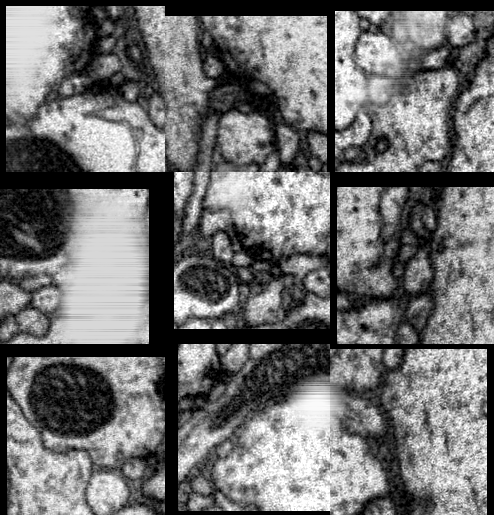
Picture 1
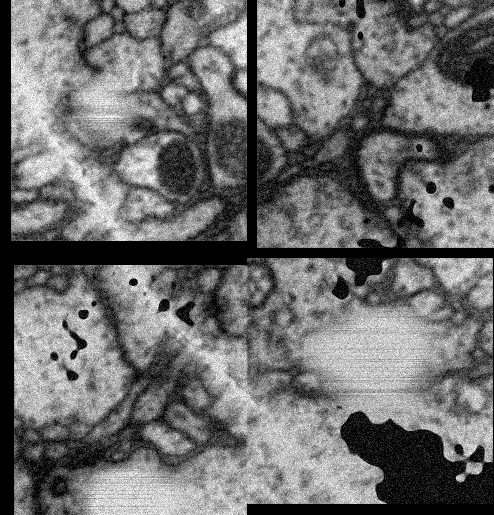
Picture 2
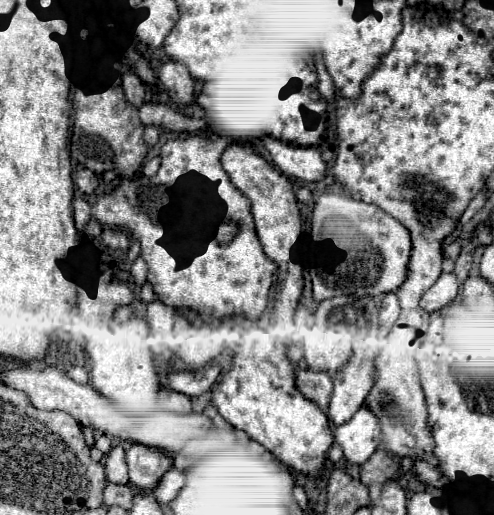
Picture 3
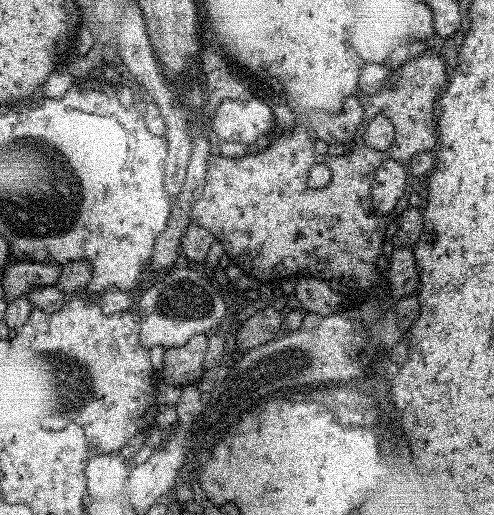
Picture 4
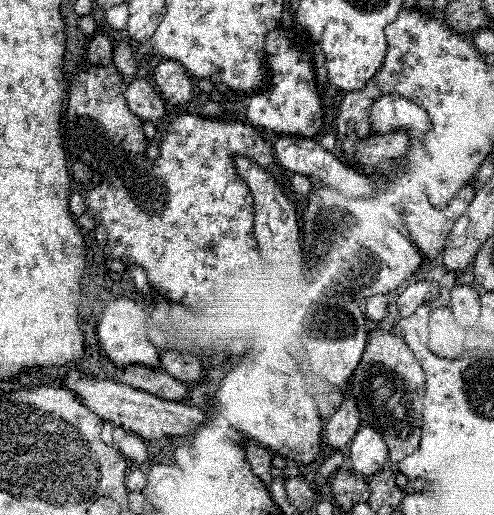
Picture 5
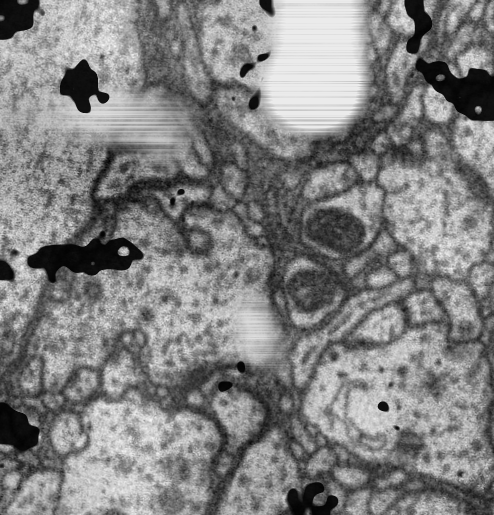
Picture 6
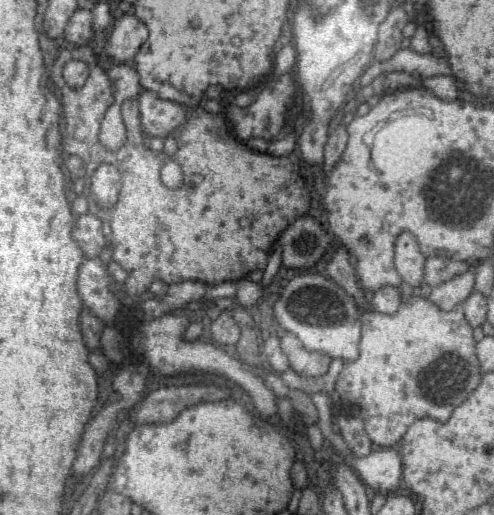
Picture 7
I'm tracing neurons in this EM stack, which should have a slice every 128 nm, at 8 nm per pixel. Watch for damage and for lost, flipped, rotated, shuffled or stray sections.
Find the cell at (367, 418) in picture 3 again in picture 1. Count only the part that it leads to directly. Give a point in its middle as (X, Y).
(106, 494)

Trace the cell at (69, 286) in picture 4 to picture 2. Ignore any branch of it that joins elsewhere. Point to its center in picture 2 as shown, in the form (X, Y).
(273, 108)

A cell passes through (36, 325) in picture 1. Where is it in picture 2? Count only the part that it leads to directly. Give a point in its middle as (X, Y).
(188, 21)

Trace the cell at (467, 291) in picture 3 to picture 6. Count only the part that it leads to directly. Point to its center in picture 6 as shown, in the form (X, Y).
(481, 274)

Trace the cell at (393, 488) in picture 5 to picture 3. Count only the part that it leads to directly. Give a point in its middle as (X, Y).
(380, 467)

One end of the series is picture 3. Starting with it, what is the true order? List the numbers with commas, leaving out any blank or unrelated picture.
3, 5, 2, 6, 7, 4, 1

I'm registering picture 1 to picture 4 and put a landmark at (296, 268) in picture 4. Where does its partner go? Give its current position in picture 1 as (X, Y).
(305, 254)

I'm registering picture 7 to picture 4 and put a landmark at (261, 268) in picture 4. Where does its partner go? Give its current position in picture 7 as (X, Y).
(232, 268)

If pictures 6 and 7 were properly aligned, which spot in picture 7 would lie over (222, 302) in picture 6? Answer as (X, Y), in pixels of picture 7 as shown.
(236, 208)

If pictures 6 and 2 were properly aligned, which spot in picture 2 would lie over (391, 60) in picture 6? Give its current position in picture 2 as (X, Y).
(20, 232)

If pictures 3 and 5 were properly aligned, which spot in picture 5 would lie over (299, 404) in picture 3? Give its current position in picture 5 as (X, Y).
(304, 411)

